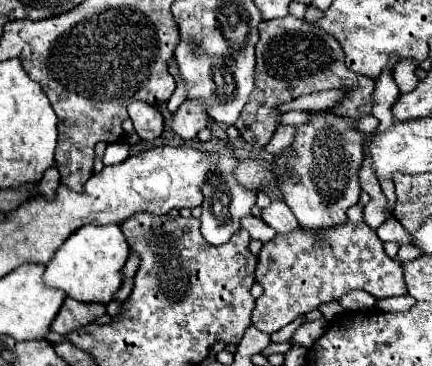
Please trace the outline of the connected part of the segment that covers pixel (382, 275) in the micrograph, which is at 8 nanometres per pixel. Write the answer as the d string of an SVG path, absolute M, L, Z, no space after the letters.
M346 222L346 226L318 232L300 228L286 236L278 234L260 250L256 282L262 284L264 294L256 300L252 324L266 334L278 332L286 324L294 322L300 314L306 314L324 302L338 300L342 294L354 288L366 290L378 300L406 294L402 264L384 254L380 238L364 222Z

